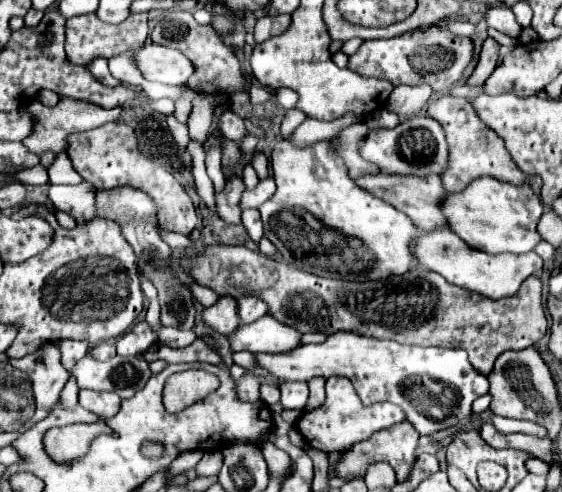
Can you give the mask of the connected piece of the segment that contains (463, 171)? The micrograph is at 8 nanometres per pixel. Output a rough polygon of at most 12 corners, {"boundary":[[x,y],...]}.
{"boundary":[[436,96],[426,114],[446,134],[446,192],[472,178],[522,184],[502,138],[465,98]]}

